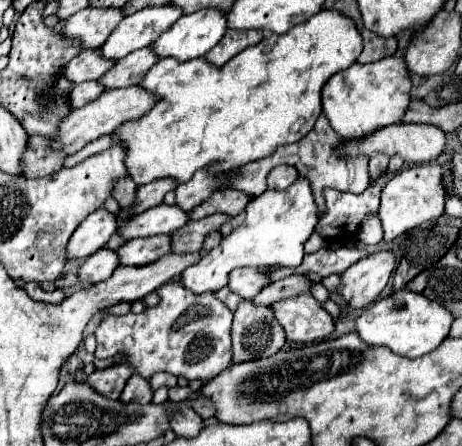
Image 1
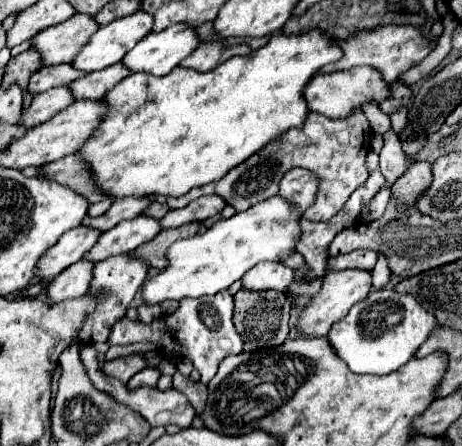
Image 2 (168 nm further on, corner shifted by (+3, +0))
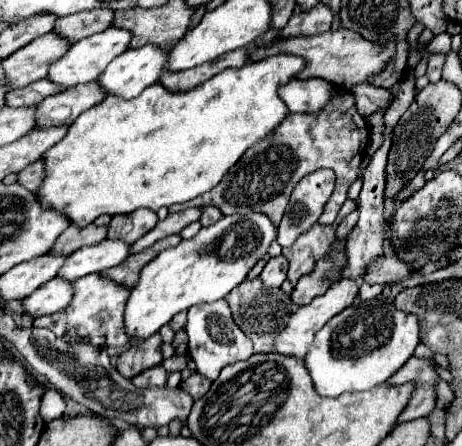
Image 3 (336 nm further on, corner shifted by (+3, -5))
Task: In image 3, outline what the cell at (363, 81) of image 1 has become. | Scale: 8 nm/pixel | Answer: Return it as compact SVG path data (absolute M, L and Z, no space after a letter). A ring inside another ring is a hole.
M321 78L311 80L291 80L287 82L279 96L291 112L319 112L331 102L333 84Z

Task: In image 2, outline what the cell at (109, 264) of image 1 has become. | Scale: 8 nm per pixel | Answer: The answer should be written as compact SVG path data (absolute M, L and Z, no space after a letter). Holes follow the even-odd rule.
M79 261L67 267L63 273L59 273L47 287L47 297L51 303L59 303L65 299L73 299L79 295L85 295L91 283L93 263L91 261Z

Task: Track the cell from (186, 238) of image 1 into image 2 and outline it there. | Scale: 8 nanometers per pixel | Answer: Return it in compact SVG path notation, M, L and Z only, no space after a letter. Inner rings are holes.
M189 223L189 225L177 227L177 229L161 231L155 239L143 243L143 247L135 249L131 255L137 257L137 259L147 261L149 267L153 267L153 269L163 269L163 267L167 267L167 259L165 259L165 251L167 251L167 247L169 247L171 243L179 241L179 239L187 239L187 237L197 235L199 225L201 225L201 223Z

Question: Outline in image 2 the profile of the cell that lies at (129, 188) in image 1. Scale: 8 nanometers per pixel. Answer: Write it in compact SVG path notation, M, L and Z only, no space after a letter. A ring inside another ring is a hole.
M73 153L73 155L67 155L63 159L57 159L53 163L43 165L43 169L39 171L39 177L55 181L59 185L65 185L65 187L73 189L75 193L87 197L91 203L105 199L105 195L91 181L93 177L91 177L91 173L79 153Z

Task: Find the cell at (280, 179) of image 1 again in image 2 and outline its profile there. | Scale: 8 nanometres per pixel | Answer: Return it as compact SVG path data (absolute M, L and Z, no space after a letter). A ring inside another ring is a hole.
M291 169L281 179L279 195L285 197L301 215L315 201L319 189L319 177L307 169Z

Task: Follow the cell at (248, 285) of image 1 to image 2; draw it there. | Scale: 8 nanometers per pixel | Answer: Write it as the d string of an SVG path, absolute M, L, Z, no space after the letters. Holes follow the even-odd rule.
M257 263L251 271L243 275L243 287L253 291L285 291L289 283L293 283L293 269L281 263Z

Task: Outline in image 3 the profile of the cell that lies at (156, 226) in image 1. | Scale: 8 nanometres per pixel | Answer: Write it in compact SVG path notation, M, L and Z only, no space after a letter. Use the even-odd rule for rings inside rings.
M105 238L95 246L79 248L75 254L67 256L67 264L63 266L63 272L59 272L59 276L65 280L79 280L81 276L93 272L105 272L125 262L129 254L131 254L131 244L123 240Z

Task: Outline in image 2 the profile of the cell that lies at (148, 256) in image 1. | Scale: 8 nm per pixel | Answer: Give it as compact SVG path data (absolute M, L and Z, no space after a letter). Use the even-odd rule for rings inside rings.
M117 255L117 257L109 257L105 261L99 261L93 267L93 279L91 279L91 287L87 293L95 295L95 293L103 293L103 297L99 299L99 307L95 307L95 311L91 315L87 315L87 319L83 321L83 327L79 329L79 340L81 344L94 344L97 342L106 342L111 333L111 327L125 317L125 311L129 307L129 303L133 301L137 289L143 285L145 275L147 275L147 263L143 263L141 259L133 259L131 255Z

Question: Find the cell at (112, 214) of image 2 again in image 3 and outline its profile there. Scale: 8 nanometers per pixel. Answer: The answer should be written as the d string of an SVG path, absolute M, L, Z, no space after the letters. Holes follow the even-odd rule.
M71 224L55 242L55 246L51 248L53 254L71 254L83 246L91 246L101 242L103 238L107 238L107 230L109 226L95 226L95 224L87 224L87 226L77 226Z

